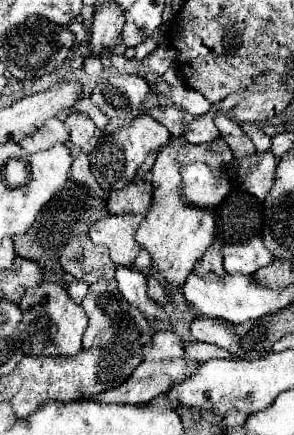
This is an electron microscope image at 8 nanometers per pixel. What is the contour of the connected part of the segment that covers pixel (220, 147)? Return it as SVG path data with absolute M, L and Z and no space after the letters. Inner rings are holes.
M179 135L179 137L171 139L171 143L157 153L155 165L151 167L153 205L151 205L149 213L145 215L145 219L141 221L135 239L137 239L137 243L141 243L143 249L149 251L149 255L153 259L153 267L175 287L181 287L185 283L185 279L193 271L195 263L203 257L207 247L213 243L213 235L215 235L213 211L189 205L189 203L185 205L185 201L181 197L181 167L187 163L193 163L193 161L203 161L205 165L209 165L213 175L223 175L223 169L231 159L233 159L233 153L221 137L217 137L209 143L195 145L195 143L189 143L183 135Z

